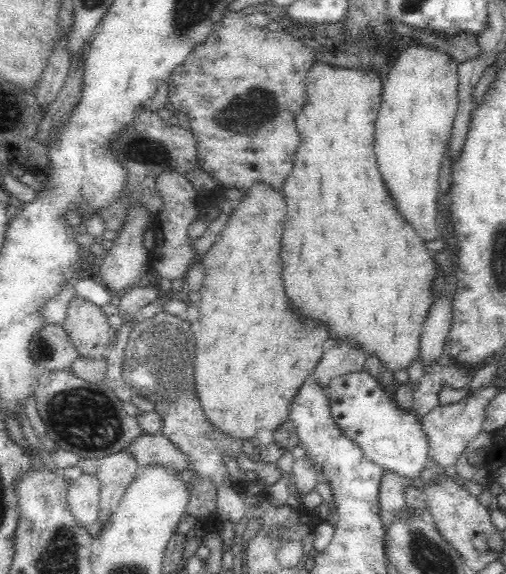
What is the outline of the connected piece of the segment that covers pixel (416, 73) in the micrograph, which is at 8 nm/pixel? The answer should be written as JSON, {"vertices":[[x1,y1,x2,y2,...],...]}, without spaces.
{"vertices":[[415,40,406,50,398,54,390,64,390,72,383,83,381,105,375,122,375,155,376,164,396,209,402,213,406,221,412,225,418,236,425,240,439,238,438,183,440,168,444,154,448,152,453,122,456,118,458,100,458,68,459,62,450,55,430,45,421,45]]}

